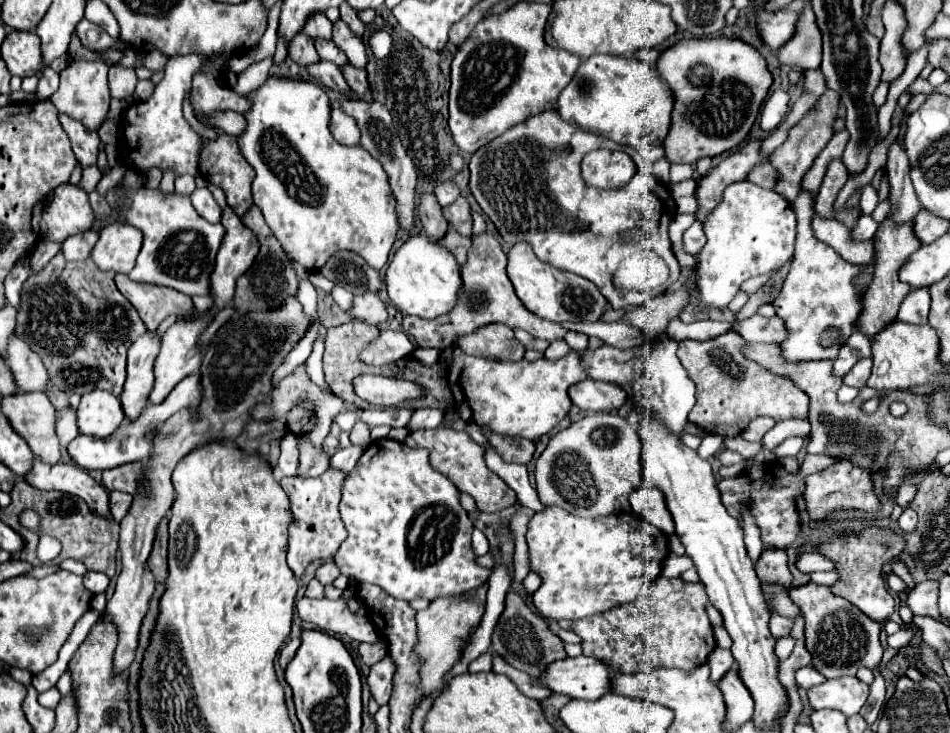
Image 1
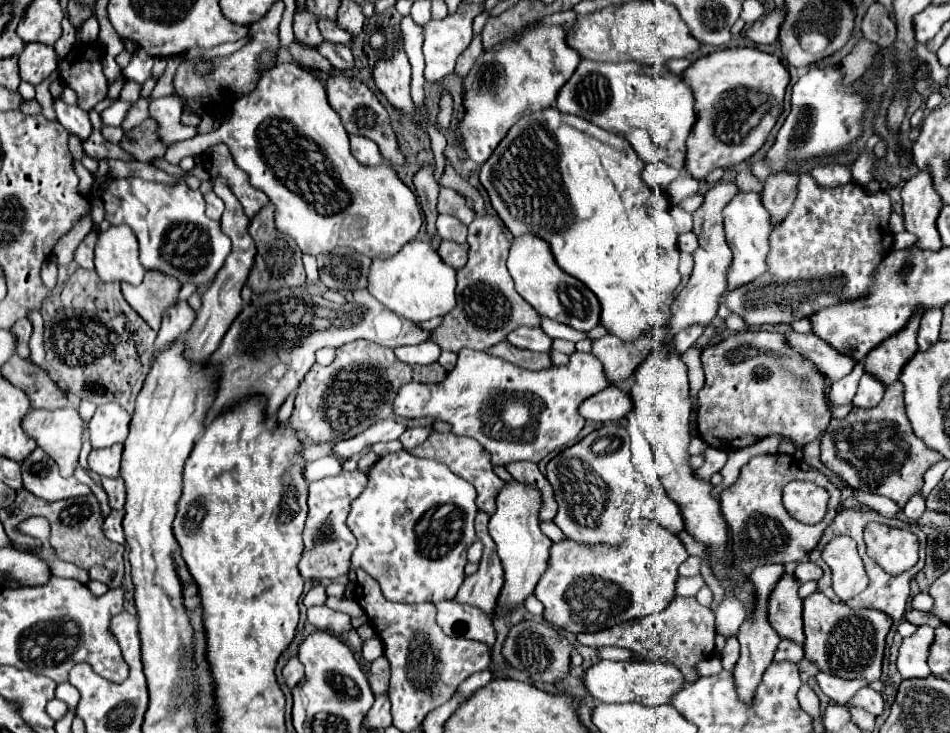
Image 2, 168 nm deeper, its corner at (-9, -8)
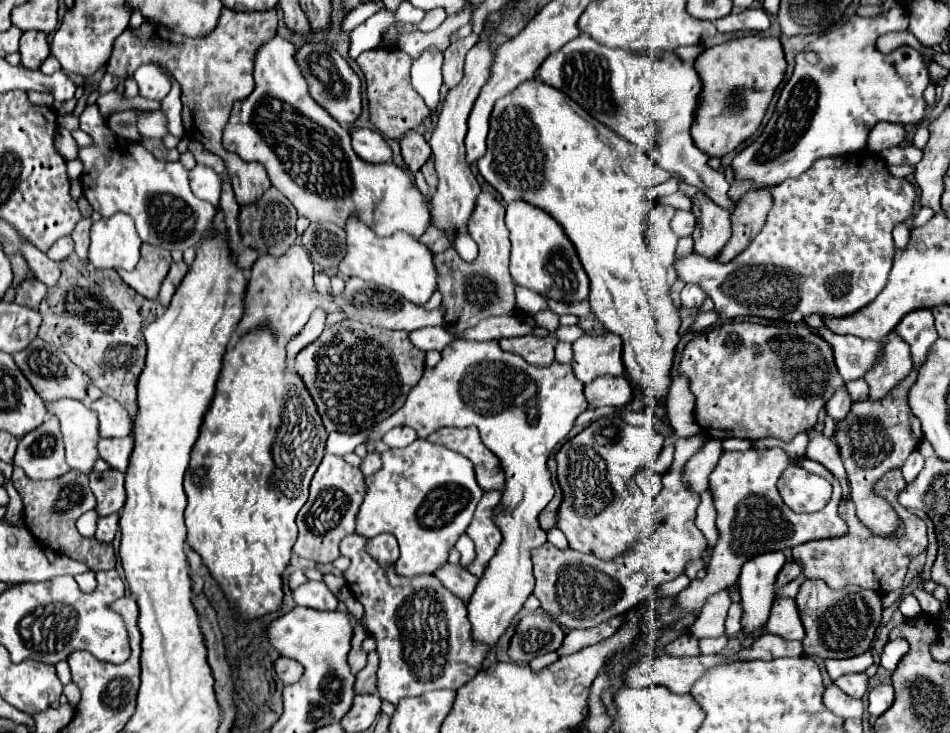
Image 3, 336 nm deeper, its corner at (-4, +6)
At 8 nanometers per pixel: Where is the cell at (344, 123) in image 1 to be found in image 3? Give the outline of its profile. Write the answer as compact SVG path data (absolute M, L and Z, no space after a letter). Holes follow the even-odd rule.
M356 129L352 131L352 147L356 155L372 165L392 161L392 149L384 135L376 129Z

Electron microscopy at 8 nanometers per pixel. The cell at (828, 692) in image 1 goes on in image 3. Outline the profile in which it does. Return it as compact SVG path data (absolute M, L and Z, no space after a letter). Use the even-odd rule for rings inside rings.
M878 685L870 691L868 699L870 699L870 705L868 705L870 715L878 717L886 709L890 709L890 705L894 703L894 687L892 685Z

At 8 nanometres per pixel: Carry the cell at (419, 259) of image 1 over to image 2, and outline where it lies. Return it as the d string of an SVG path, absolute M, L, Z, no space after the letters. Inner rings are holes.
M425 241L407 243L395 257L373 261L369 271L369 293L393 313L409 321L443 317L455 309L455 269L447 267L437 251Z

